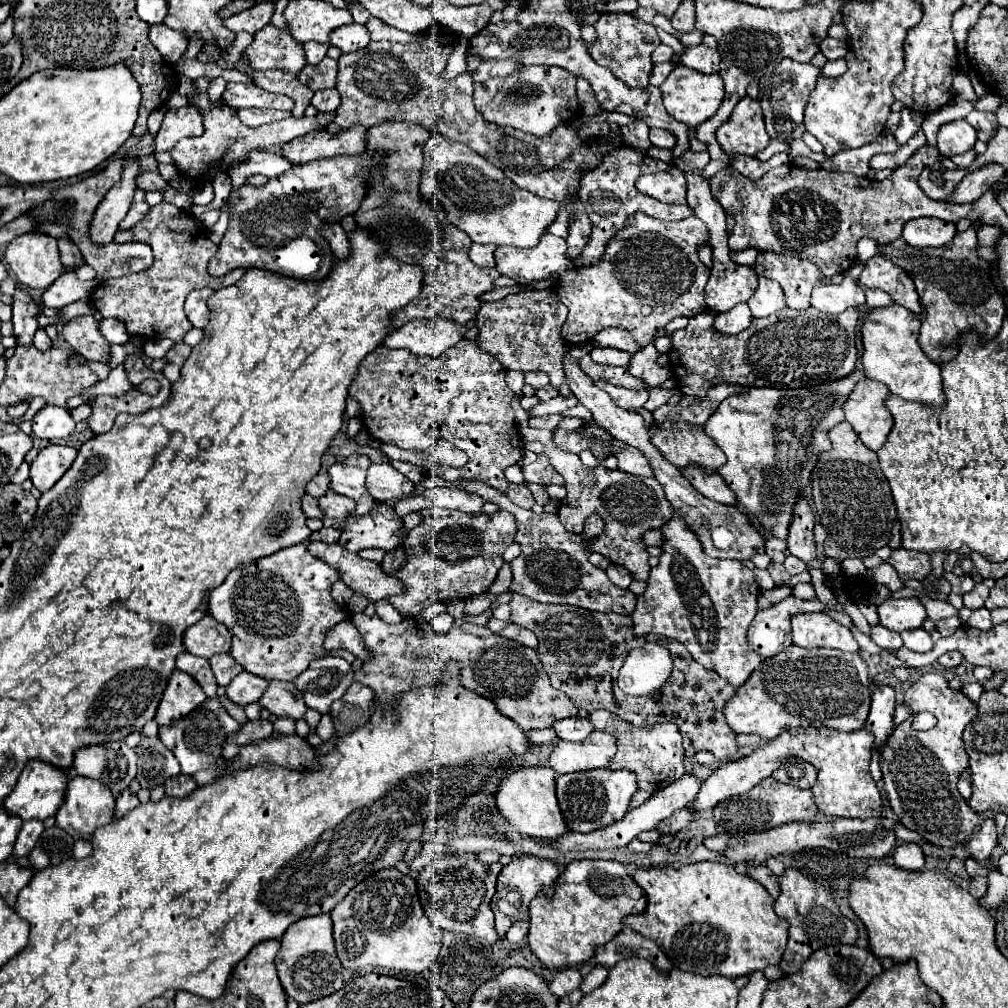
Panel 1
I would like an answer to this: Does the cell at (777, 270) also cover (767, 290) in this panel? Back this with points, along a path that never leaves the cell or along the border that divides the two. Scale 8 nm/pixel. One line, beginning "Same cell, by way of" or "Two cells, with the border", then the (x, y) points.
Two cells, with the border (758, 276), (763, 274), (765, 277), (779, 283), (784, 291), (786, 308)

